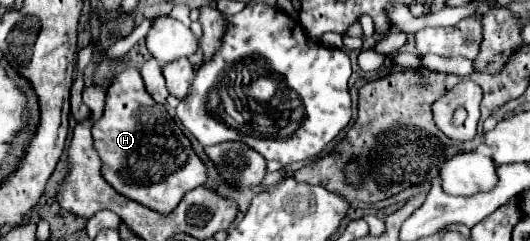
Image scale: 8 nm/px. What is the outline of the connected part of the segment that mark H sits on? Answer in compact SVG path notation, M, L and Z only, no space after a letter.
M127 67L115 75L109 85L105 113L93 129L93 149L103 161L103 179L117 193L141 201L141 205L159 213L169 213L189 189L207 181L203 161L195 155L189 139L169 117L165 107L151 99L137 67Z

